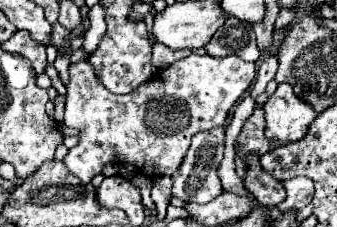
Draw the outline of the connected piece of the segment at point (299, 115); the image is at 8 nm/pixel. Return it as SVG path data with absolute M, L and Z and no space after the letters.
M278 84L276 92L264 104L266 110L266 136L274 146L284 146L302 140L318 116L310 104L294 96L290 84Z

